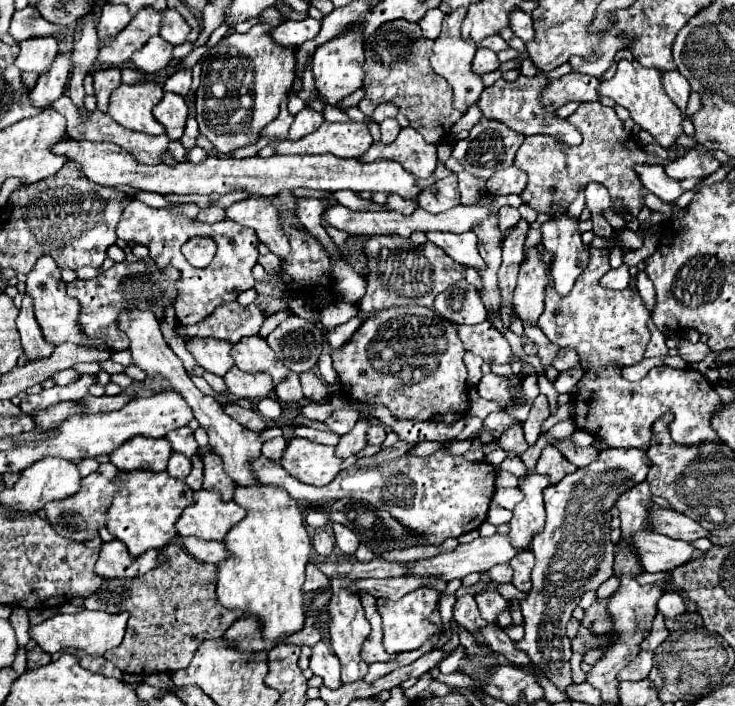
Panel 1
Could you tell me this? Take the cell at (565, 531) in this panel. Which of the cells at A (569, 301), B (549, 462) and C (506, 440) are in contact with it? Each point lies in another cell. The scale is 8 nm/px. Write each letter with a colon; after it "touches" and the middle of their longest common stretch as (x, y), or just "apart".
A: touches (627, 448)
B: touches (563, 477)
C: apart

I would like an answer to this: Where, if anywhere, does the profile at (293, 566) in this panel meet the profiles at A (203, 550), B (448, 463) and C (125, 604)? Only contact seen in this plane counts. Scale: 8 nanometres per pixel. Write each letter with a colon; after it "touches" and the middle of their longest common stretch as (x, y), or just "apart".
A: touches (226, 551)
B: touches (285, 490)
C: touches (218, 598)

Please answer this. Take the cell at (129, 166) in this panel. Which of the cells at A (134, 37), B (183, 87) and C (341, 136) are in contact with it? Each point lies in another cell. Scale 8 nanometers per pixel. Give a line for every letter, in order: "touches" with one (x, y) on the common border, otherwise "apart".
A: apart
B: apart
C: touches (318, 155)

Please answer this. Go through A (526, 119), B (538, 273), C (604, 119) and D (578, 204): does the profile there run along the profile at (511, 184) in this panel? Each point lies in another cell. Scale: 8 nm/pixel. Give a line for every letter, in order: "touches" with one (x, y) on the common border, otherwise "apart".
A: apart
B: apart
C: touches (524, 173)
D: apart

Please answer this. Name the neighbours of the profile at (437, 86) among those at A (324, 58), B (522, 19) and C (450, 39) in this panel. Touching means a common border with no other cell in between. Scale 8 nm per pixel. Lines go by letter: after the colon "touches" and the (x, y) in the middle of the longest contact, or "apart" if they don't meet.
A: touches (363, 65)
B: apart
C: touches (444, 79)

